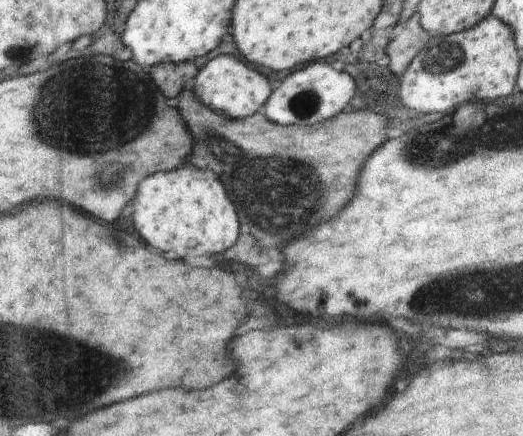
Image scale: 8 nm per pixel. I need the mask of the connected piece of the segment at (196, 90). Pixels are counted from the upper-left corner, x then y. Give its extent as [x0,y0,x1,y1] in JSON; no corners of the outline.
[192,55,272,120]

